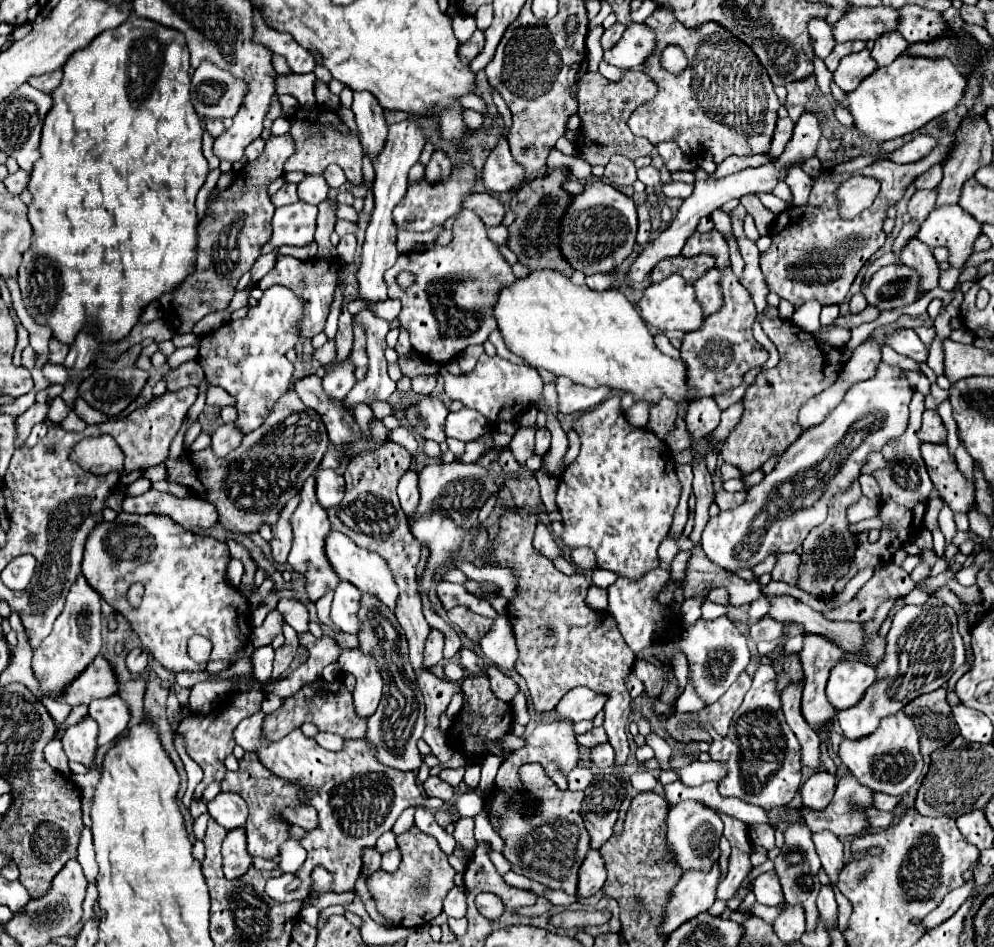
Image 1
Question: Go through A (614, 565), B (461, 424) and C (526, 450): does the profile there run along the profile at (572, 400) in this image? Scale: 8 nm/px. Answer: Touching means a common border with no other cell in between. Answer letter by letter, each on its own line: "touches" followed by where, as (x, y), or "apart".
A: touches (597, 405)
B: apart
C: apart

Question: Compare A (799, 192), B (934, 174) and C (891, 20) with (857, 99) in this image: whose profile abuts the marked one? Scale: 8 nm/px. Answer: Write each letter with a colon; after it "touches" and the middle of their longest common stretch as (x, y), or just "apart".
A: apart
B: apart
C: apart

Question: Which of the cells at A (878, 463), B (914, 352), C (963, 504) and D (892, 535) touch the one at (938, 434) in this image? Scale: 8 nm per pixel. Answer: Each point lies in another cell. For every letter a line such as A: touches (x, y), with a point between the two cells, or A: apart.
A: apart
B: apart
C: touches (934, 443)
D: touches (919, 427)

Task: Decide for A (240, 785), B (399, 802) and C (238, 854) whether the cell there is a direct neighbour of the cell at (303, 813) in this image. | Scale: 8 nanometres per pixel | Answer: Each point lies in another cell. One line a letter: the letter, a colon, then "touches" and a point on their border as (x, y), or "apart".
A: touches (290, 805)
B: touches (317, 816)
C: apart

